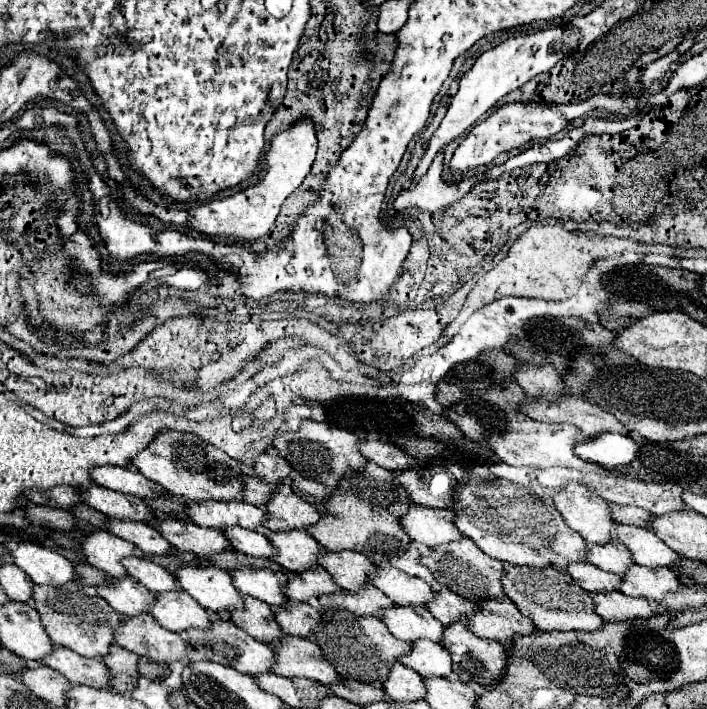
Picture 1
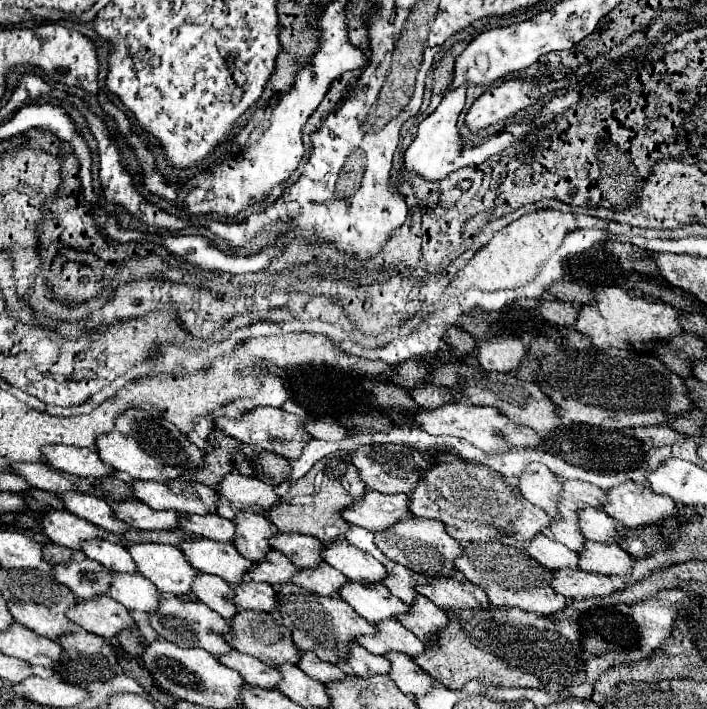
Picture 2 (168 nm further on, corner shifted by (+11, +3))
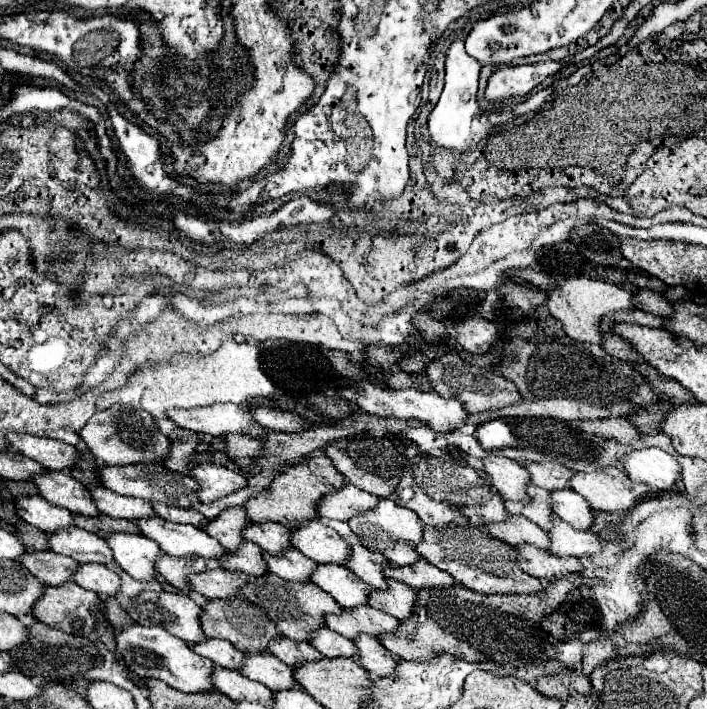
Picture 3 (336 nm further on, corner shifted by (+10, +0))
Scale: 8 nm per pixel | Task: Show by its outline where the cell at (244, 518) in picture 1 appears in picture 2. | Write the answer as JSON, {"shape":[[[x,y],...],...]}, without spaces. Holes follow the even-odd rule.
{"shape":[[[189,476],[153,482],[133,480],[133,494],[153,510],[175,510],[179,514],[211,514],[217,510],[217,492]]]}

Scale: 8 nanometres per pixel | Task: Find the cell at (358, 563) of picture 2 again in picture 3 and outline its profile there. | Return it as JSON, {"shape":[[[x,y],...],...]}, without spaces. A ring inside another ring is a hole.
{"shape":[[[310,521],[292,531],[292,545],[316,563],[344,565],[350,559],[350,545],[324,521]]]}

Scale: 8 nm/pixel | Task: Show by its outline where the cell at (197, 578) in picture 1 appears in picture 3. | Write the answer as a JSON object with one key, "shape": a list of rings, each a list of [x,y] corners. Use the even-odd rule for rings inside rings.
{"shape":[[[114,533],[106,539],[106,543],[114,551],[116,563],[136,581],[156,581],[158,571],[156,563],[162,557],[162,549],[152,539],[144,535],[128,535],[128,533]]]}

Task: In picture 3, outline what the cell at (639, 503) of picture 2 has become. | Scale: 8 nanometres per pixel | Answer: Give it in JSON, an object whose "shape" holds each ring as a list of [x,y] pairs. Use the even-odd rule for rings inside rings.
{"shape":[[[608,467],[602,473],[574,473],[572,489],[580,493],[592,509],[608,513],[626,513],[636,503],[652,495],[644,483],[634,483],[622,469]]]}

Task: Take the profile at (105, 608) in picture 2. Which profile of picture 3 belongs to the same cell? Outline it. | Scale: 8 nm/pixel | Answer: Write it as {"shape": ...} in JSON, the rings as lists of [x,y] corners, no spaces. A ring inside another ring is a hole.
{"shape":[[[76,583],[46,587],[44,597],[34,605],[38,621],[80,637],[88,637],[94,631],[100,611],[102,601],[98,595],[78,587]]]}

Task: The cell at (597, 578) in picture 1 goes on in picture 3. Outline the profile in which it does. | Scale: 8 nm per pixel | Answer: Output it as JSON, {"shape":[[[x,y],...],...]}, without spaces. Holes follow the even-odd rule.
{"shape":[[[512,515],[506,523],[490,523],[486,529],[492,537],[506,541],[512,547],[520,547],[520,543],[530,543],[540,551],[550,551],[550,537],[536,523],[530,523],[522,515]]]}

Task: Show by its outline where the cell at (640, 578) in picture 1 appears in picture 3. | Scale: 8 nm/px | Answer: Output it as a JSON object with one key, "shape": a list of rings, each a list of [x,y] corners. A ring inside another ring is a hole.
{"shape":[[[554,517],[554,527],[550,531],[550,553],[576,559],[594,559],[602,555],[600,537],[592,531],[576,531],[560,517]]]}

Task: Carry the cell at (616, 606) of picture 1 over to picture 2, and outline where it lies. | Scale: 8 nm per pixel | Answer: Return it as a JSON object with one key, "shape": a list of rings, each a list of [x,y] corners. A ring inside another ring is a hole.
{"shape":[[[563,568],[551,572],[551,586],[565,598],[593,598],[615,592],[615,576],[603,576],[577,568]]]}

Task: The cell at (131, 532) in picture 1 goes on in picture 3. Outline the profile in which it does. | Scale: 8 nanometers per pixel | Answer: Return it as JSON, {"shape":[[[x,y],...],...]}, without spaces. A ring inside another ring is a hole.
{"shape":[[[48,471],[44,475],[38,475],[34,479],[40,495],[50,501],[56,503],[56,507],[64,507],[72,513],[78,515],[100,515],[96,503],[92,501],[92,495],[88,491],[88,487],[84,487],[82,483],[78,483],[76,479],[60,473],[60,471]]]}

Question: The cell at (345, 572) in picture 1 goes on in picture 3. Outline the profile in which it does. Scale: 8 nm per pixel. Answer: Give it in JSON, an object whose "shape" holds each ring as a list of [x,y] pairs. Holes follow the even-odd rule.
{"shape":[[[252,523],[244,529],[244,539],[262,547],[264,553],[282,555],[282,551],[290,549],[290,529],[278,523]]]}

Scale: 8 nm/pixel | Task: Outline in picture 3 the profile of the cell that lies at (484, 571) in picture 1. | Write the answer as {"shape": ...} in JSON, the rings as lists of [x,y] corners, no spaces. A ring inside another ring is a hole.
{"shape":[[[382,499],[376,509],[360,513],[348,523],[360,543],[374,551],[394,547],[396,543],[410,543],[416,547],[422,543],[424,535],[424,525],[418,515],[398,507],[392,499]]]}

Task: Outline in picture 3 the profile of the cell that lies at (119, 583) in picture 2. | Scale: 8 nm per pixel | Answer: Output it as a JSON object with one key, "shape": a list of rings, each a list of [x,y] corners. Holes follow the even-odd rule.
{"shape":[[[98,563],[80,565],[80,569],[74,575],[74,581],[80,587],[98,593],[100,597],[116,597],[122,585],[122,579],[116,571],[108,569],[106,565],[98,565]]]}

